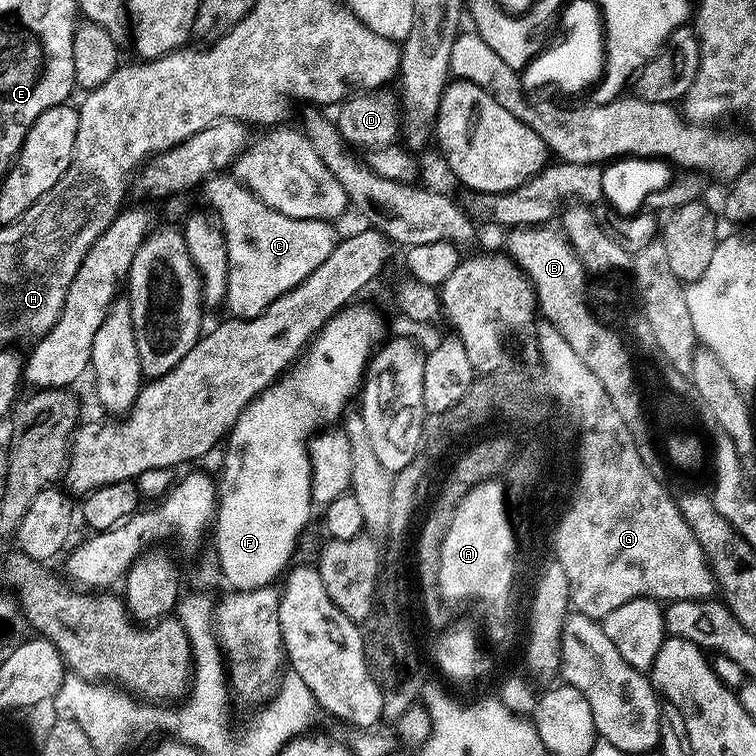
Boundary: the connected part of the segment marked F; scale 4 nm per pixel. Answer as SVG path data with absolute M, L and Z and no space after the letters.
M360 303L343 308L338 315L325 322L299 363L261 396L248 403L246 410L242 410L238 422L234 422L226 437L224 465L218 472L214 547L221 562L221 573L225 575L229 589L249 592L255 588L269 587L275 581L272 579L276 575L279 577L293 563L292 555L296 552L296 543L299 542L300 535L314 511L312 463L308 457L307 443L317 430L331 429L335 425L332 423L336 419L337 423L349 411L348 403L357 399L369 371L374 355L372 343L385 339L383 318L374 309Z

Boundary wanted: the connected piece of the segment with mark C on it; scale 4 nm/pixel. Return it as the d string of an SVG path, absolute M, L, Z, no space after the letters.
M217 174L203 185L207 207L214 213L228 246L228 298L226 308L237 320L253 320L282 294L294 290L330 254L338 235L326 220L299 220L278 214L231 174Z

